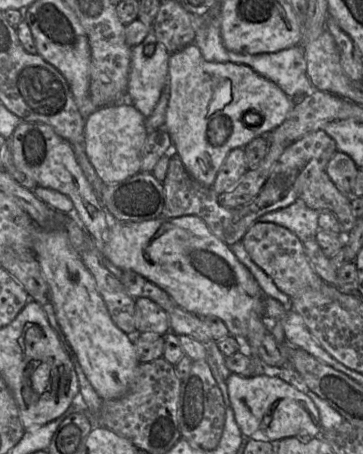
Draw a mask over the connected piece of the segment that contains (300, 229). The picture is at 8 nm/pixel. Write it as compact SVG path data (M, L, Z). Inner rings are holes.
M298 198L286 208L262 215L257 222L274 223L286 227L304 242L316 237L320 229L319 215L319 211L309 208L302 199Z

